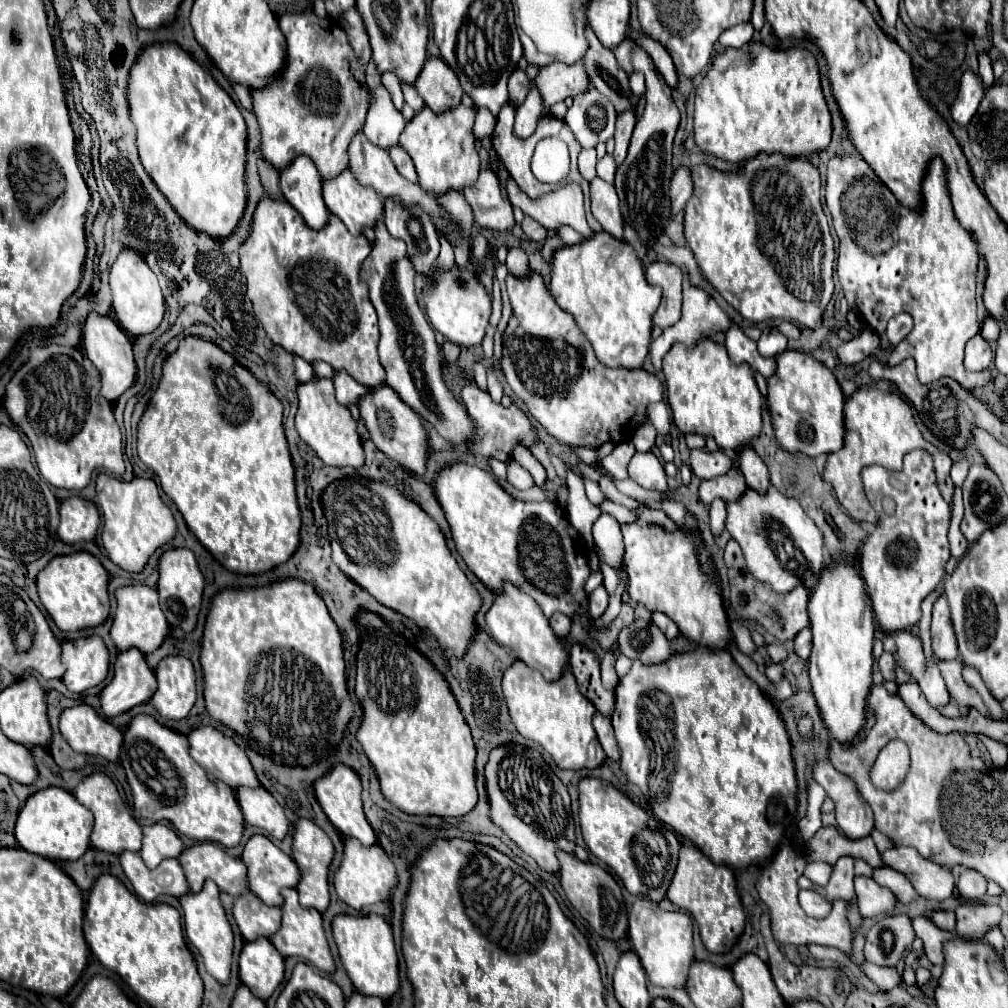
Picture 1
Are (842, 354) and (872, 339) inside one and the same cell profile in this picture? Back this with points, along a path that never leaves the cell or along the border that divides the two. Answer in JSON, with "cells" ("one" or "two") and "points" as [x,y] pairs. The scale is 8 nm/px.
{"cells":"one","points":[[857,344]]}

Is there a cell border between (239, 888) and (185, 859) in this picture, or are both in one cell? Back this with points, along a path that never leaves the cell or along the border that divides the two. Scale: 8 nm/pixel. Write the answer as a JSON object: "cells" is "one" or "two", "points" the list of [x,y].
{"cells":"one","points":[[210,872]]}

